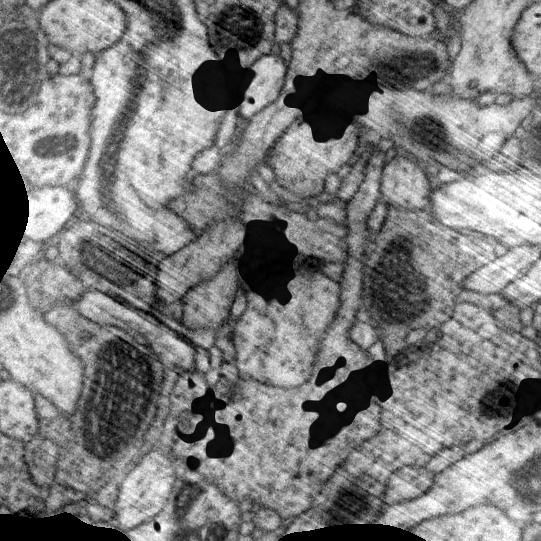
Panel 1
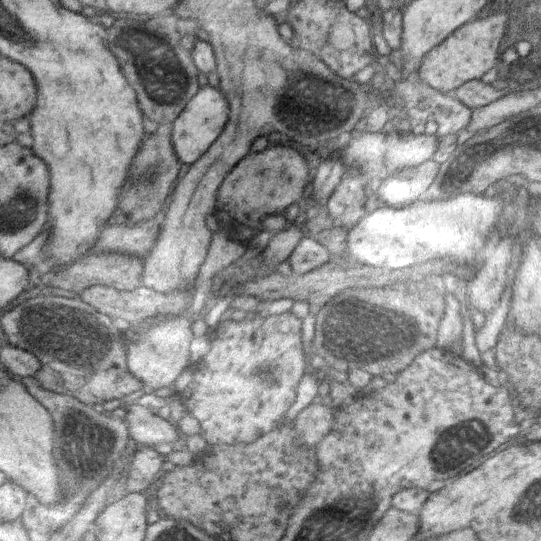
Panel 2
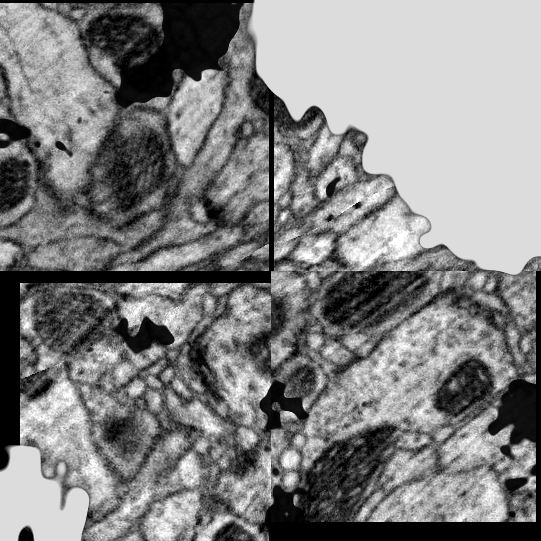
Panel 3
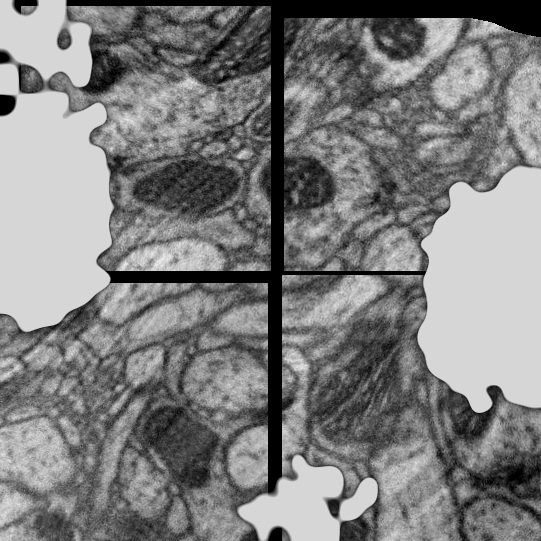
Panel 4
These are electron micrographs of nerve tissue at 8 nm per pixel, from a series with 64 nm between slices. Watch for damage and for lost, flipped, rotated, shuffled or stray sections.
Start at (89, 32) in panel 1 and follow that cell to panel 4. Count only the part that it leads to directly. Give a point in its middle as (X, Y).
(498, 528)

